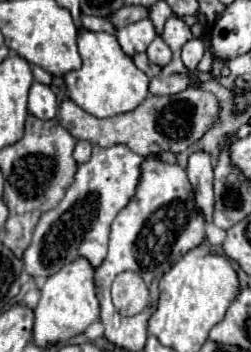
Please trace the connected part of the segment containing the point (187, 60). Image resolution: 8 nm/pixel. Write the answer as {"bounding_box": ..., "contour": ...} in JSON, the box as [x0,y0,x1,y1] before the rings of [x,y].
{"bounding_box":[182,38,204,72],"contour":[[[194,38],[184,44],[182,62],[188,68],[188,72],[196,72],[196,66],[202,60],[202,54],[204,54],[204,42],[200,38]]]}

